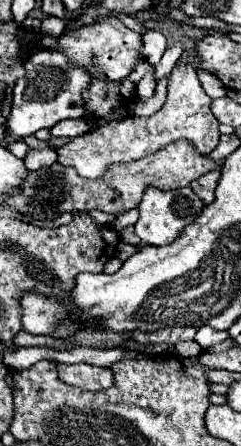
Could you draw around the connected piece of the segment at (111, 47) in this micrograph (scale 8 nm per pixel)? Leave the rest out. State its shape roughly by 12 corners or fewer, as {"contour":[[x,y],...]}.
{"contour":[[118,17],[58,37],[70,63],[122,81],[142,35]]}

